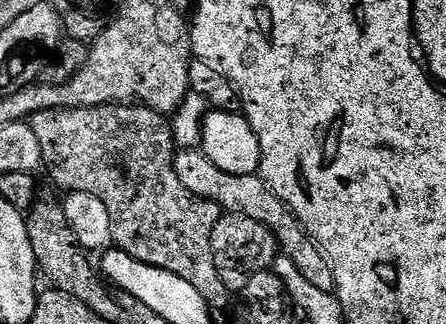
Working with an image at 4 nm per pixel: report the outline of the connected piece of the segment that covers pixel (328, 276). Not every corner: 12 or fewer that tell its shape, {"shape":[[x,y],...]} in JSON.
{"shape":[[200,148],[176,155],[178,180],[221,211],[274,232],[311,284],[336,293],[334,272],[259,173],[222,172]]}

